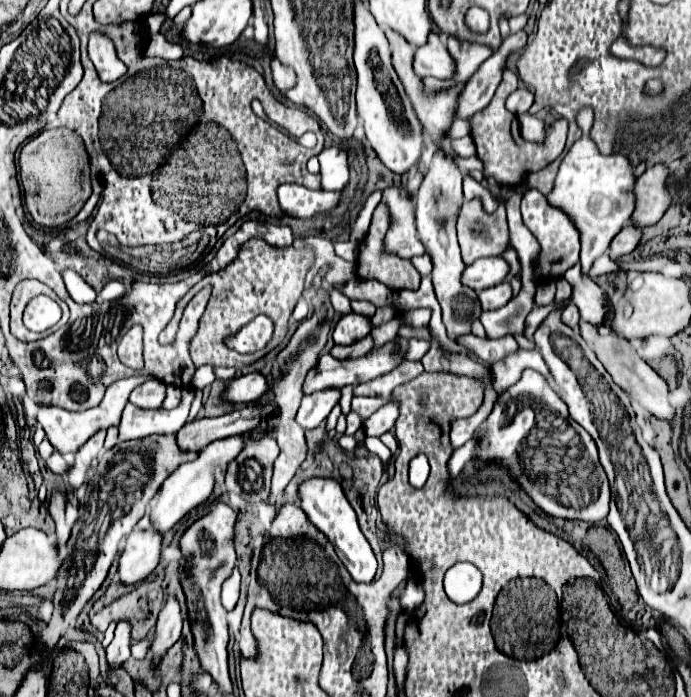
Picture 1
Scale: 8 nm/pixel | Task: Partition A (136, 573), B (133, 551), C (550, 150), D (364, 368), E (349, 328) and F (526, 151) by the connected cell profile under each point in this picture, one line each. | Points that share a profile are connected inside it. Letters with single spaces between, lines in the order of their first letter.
A B
C F
D
E

